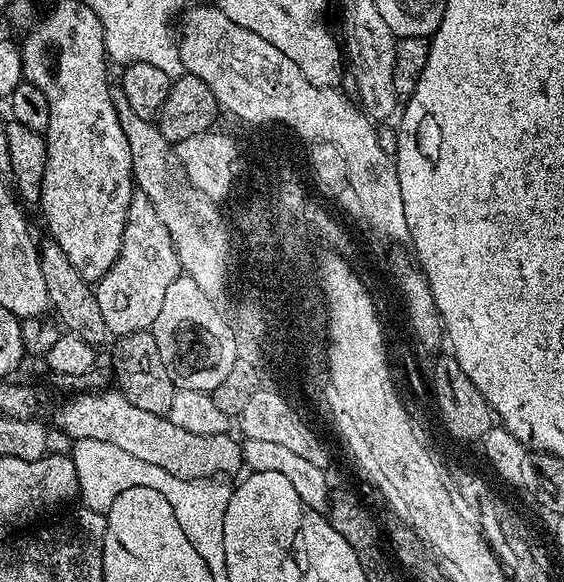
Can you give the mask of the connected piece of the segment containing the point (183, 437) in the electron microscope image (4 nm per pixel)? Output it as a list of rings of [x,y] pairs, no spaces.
[[[83,390],[72,400],[67,400],[59,409],[55,412],[55,424],[64,432],[67,436],[72,436],[72,441],[79,441],[81,439],[96,439],[100,442],[109,442],[110,445],[117,446],[118,449],[125,450],[128,454],[133,454],[136,458],[141,458],[144,462],[149,462],[150,465],[161,466],[162,470],[165,470],[168,474],[176,475],[177,478],[183,480],[204,480],[210,481],[212,478],[225,478],[221,476],[227,476],[230,472],[235,472],[238,468],[242,469],[244,467],[243,463],[243,445],[237,439],[234,440],[234,435],[222,432],[221,434],[193,434],[190,430],[185,430],[181,426],[173,426],[173,422],[167,420],[166,415],[158,416],[157,414],[149,414],[149,410],[141,410],[141,406],[133,406],[133,402],[129,402],[129,398],[125,398],[122,392],[118,390],[112,390],[112,392],[99,392],[100,390]]]

